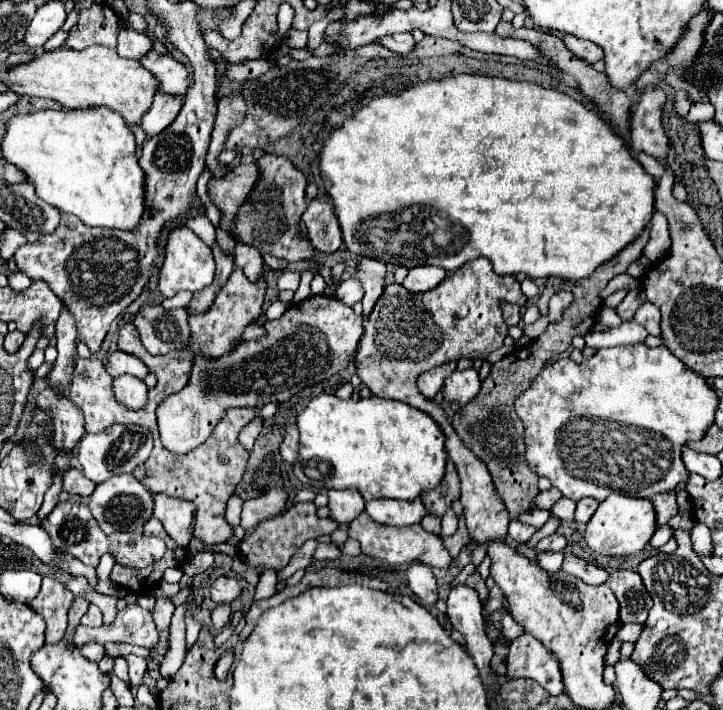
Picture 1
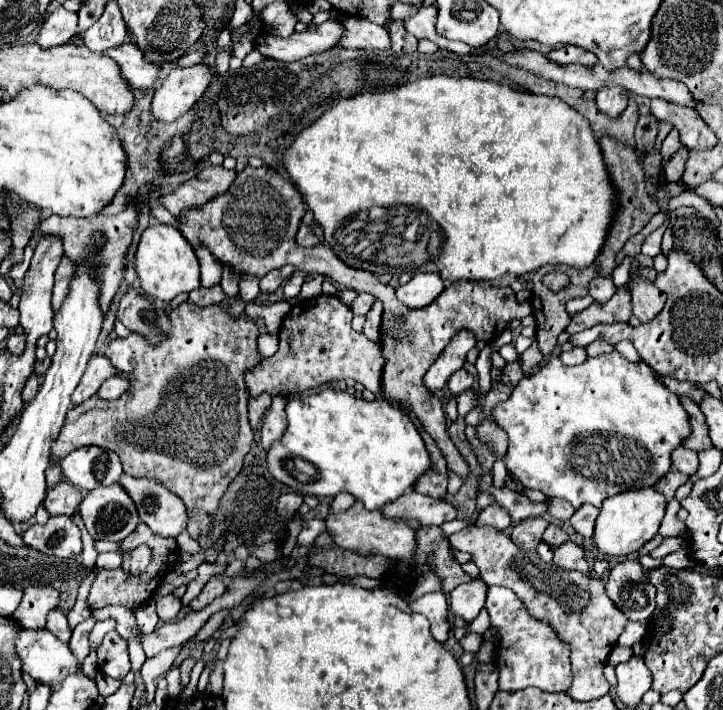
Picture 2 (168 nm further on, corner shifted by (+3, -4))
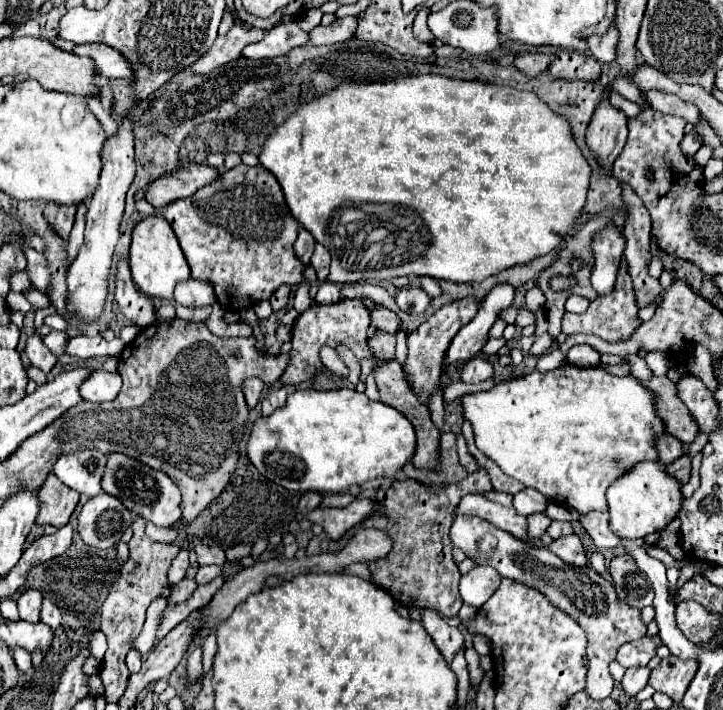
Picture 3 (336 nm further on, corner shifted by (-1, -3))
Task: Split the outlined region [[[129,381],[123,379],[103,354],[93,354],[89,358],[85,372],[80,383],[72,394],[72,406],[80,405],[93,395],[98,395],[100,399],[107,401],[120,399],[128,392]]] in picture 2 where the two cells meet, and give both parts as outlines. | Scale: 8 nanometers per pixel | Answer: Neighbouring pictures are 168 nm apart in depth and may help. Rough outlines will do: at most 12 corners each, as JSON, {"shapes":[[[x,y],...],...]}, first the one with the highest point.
{"shapes":[[[103,354],[91,355],[72,406],[96,395],[119,373]],[[120,374],[106,379],[97,395],[107,401],[120,399],[128,392],[129,381]]]}

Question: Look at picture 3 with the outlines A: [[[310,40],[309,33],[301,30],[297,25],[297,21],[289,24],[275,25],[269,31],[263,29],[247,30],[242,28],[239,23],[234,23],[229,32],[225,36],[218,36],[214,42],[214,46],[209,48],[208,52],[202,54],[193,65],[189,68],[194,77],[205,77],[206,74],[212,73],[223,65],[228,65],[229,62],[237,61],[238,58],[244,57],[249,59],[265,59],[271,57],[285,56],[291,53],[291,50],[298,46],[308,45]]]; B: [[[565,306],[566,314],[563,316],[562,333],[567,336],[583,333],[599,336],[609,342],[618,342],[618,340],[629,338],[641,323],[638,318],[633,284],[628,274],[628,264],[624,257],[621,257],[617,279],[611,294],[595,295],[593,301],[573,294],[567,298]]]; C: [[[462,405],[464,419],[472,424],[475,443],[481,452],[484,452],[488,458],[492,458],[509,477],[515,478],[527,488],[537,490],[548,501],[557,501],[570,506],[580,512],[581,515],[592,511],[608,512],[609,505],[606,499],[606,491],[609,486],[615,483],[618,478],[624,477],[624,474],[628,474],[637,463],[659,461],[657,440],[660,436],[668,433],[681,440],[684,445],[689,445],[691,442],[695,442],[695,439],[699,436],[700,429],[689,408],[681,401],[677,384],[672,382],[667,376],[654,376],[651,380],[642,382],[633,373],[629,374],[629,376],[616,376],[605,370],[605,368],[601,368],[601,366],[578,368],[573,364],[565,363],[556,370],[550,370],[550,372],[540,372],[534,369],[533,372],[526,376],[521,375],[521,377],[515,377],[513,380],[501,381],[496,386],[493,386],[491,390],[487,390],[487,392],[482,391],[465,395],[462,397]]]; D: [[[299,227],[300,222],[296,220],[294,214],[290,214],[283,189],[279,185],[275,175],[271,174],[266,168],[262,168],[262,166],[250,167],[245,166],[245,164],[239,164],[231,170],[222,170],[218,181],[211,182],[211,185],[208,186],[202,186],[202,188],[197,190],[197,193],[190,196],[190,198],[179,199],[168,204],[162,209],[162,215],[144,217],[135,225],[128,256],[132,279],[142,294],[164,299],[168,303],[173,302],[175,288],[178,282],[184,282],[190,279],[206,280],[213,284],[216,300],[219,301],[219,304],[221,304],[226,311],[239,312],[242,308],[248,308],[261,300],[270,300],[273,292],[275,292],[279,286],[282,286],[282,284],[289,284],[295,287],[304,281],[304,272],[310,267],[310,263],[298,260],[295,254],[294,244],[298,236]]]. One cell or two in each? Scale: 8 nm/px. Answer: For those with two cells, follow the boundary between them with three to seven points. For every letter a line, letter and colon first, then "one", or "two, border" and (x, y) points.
A: two, border (265, 32), (260, 39), (249, 43), (242, 50), (242, 56)
B: two, border (590, 301), (581, 312), (566, 311)
C: two, border (641, 383), (656, 395), (655, 407), (664, 423), (666, 432)
D: two, border (162, 214), (178, 240), (192, 278)

